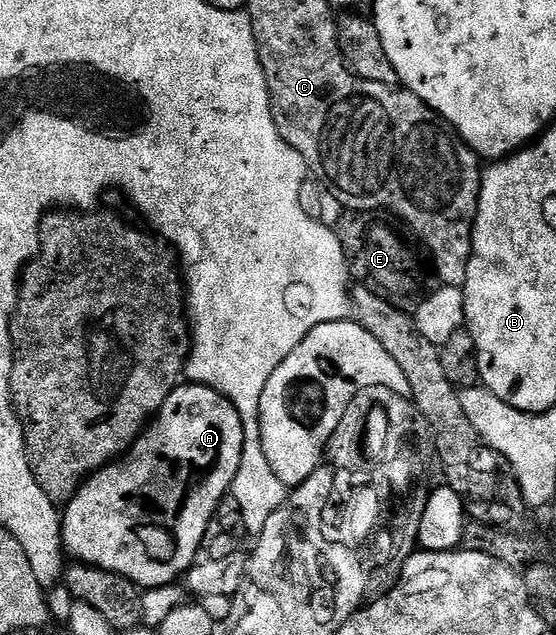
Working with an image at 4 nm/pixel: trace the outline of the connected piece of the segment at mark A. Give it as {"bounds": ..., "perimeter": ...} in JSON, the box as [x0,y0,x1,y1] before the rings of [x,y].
{"bounds":[64,383,244,590],"perimeter":[[[182,383],[165,399],[148,427],[133,441],[133,447],[94,472],[64,505],[64,551],[74,561],[119,574],[141,590],[172,585],[173,579],[182,577],[198,559],[197,551],[202,551],[207,540],[205,531],[214,523],[223,497],[230,495],[244,449],[243,426],[233,403],[205,384]]]}

